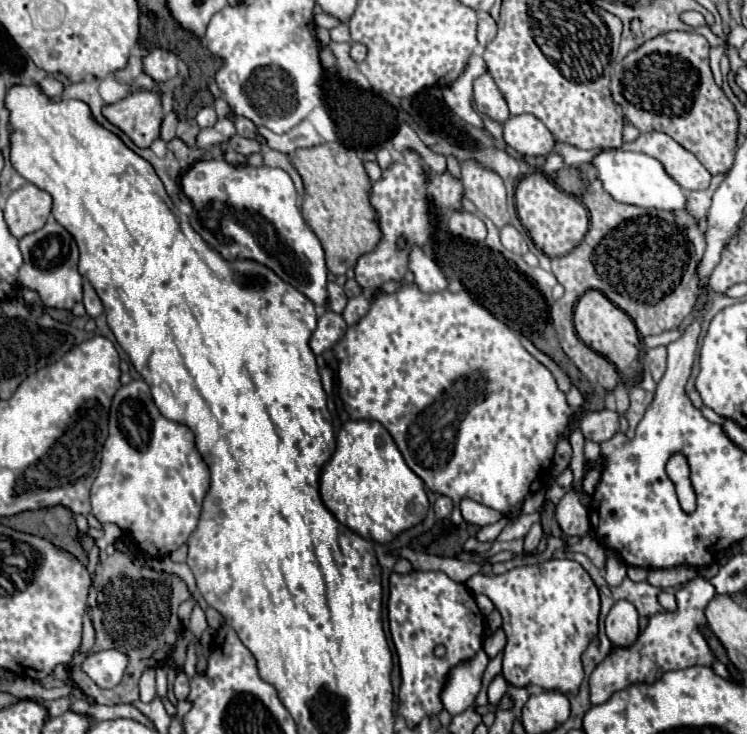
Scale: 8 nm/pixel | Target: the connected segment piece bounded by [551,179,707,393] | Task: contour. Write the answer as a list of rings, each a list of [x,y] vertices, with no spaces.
[[[597,179],[591,181],[581,201],[589,209],[591,225],[583,241],[571,253],[551,259],[553,275],[565,287],[565,295],[551,307],[551,319],[557,327],[557,335],[565,335],[559,337],[559,343],[577,369],[593,387],[613,393],[615,385],[621,381],[615,365],[607,357],[587,351],[587,345],[577,339],[573,329],[577,299],[589,289],[599,289],[633,319],[641,337],[675,329],[691,315],[697,297],[705,291],[705,287],[699,285],[697,267],[707,243],[699,221],[693,219],[687,209],[673,213],[623,205],[607,195]]]

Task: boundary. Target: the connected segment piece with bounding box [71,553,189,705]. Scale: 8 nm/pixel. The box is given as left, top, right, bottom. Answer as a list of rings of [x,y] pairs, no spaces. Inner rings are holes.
[[[113,553],[101,563],[99,575],[99,593],[97,593],[97,607],[91,613],[93,627],[95,627],[95,645],[89,653],[99,653],[107,649],[123,651],[129,657],[127,671],[121,683],[113,689],[99,689],[81,669],[81,663],[87,655],[75,655],[71,663],[71,679],[73,683],[95,703],[101,705],[117,705],[117,703],[133,703],[139,699],[139,677],[145,667],[155,667],[159,659],[169,659],[173,645],[183,631],[177,609],[181,601],[181,587],[183,587],[183,601],[189,597],[187,585],[177,575],[169,573],[155,573],[151,569],[141,567],[135,559]]]

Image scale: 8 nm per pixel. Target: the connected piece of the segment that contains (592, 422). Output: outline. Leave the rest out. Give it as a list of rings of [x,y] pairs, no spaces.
[[[609,409],[587,413],[587,417],[581,419],[583,437],[595,443],[603,443],[611,439],[617,433],[617,429],[619,429],[619,415]]]

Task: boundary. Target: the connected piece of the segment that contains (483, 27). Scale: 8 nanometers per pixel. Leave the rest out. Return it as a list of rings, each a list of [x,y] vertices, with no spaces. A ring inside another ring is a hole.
[[[483,17],[477,25],[477,41],[481,47],[485,47],[493,37],[495,37],[495,31],[497,31],[497,23],[493,17]]]

